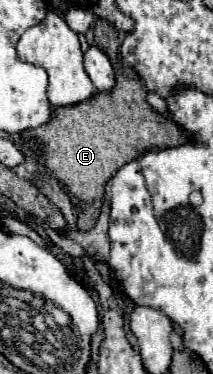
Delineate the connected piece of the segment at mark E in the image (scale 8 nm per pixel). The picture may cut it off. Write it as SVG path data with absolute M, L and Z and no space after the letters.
M98 18L94 24L94 40L96 46L104 48L106 56L110 58L114 72L116 72L116 84L110 92L98 92L92 98L62 106L52 110L52 118L34 128L24 130L18 136L18 148L26 152L26 144L32 146L44 146L44 166L50 170L50 174L60 182L60 186L68 192L70 198L74 198L80 204L94 206L92 212L82 212L78 230L90 230L98 218L98 210L102 206L104 198L104 184L108 178L112 178L124 164L136 160L148 150L158 148L170 148L180 146L186 142L184 132L164 118L162 114L154 112L146 102L146 86L140 90L140 78L132 68L126 68L118 62L118 32L112 26L112 22Z

